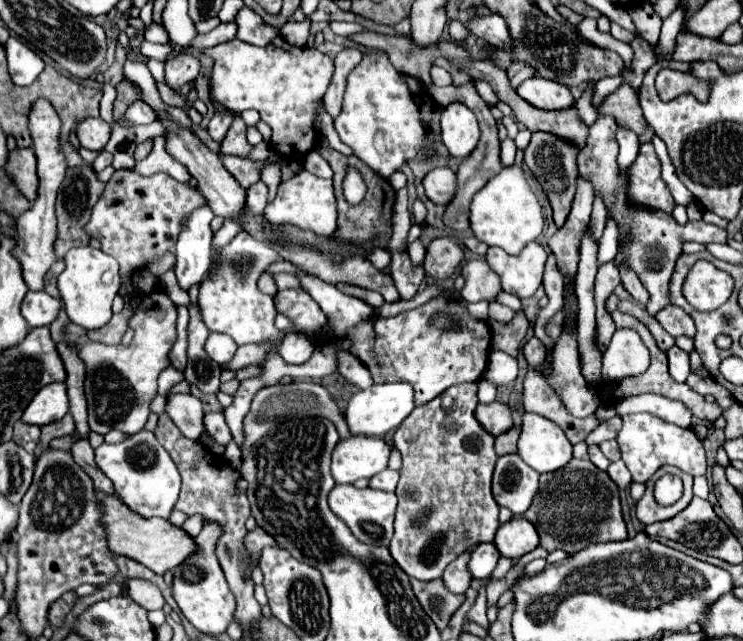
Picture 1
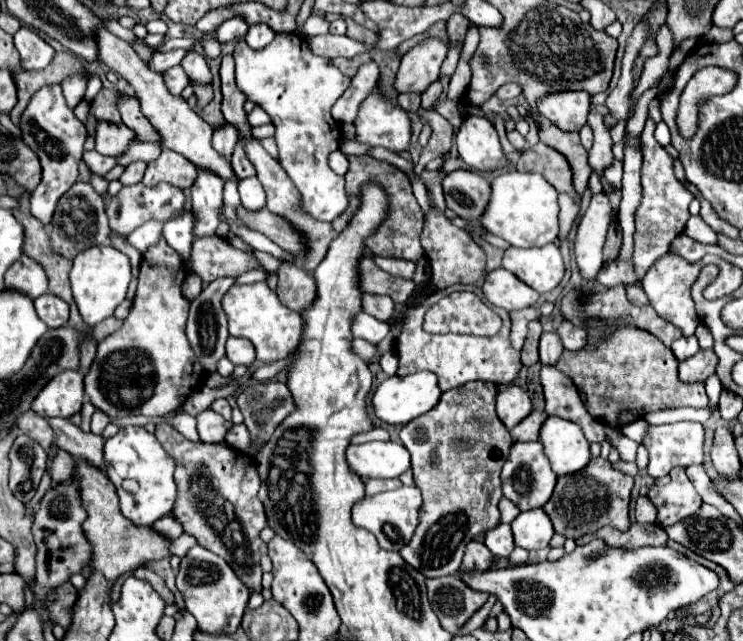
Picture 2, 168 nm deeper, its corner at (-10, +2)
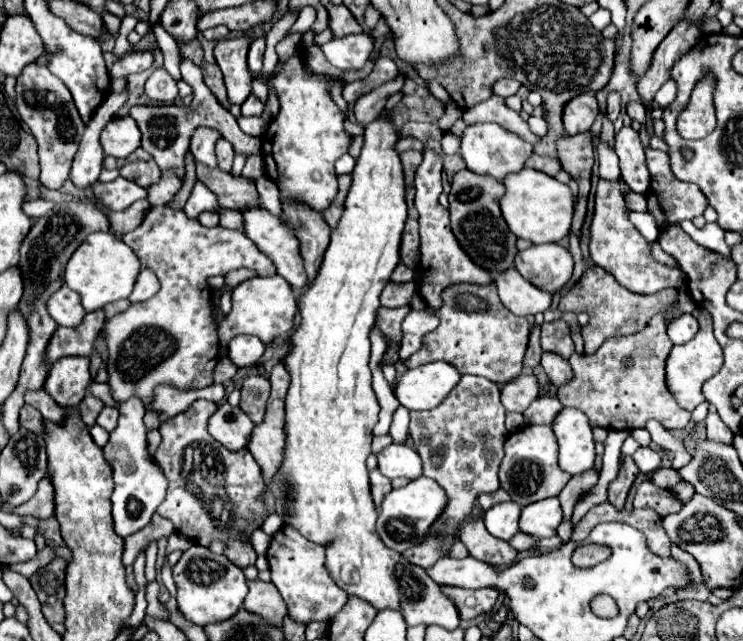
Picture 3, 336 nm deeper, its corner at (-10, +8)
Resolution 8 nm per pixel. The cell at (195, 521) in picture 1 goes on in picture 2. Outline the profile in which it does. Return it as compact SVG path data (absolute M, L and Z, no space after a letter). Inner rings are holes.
M183 533L171 542L170 550L173 555L183 558L183 556L196 544L197 541L193 536Z

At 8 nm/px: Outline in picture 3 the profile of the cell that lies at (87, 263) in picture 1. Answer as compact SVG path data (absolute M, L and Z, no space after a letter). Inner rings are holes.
M93 232L89 234L83 244L75 250L71 260L67 262L65 284L81 296L81 304L87 312L99 310L109 302L127 298L133 292L135 280L141 272L141 262L135 252L113 232Z

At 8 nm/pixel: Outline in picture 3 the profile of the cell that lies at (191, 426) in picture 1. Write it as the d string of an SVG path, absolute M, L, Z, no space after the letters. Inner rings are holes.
M227 400L217 406L217 412L209 420L211 436L231 452L247 446L253 428L255 424L251 422L251 418L239 406L233 408Z

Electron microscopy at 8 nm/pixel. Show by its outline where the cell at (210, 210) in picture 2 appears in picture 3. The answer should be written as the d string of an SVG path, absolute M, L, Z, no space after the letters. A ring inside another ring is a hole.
M195 128L195 132L191 134L191 154L195 156L195 160L217 168L215 164L215 144L217 140L223 138L223 134L219 130L213 128Z

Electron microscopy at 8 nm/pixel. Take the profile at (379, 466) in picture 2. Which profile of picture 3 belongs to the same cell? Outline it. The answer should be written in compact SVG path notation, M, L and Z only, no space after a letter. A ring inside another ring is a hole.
M391 444L387 446L379 456L379 470L383 476L387 478L409 478L415 480L419 476L423 476L423 462L419 458L419 454L415 452L415 448L407 446L407 444Z

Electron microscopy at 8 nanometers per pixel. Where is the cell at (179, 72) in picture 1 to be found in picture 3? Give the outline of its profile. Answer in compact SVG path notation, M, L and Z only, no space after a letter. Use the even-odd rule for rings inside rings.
M157 68L149 80L145 82L145 94L159 106L163 104L171 104L179 90L177 90L177 82L169 76L169 72L165 68Z

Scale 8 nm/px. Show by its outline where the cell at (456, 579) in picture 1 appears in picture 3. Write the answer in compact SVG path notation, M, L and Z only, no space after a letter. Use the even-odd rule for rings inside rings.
M483 518L467 520L461 528L461 540L473 558L489 566L511 566L519 556L515 548L487 532Z

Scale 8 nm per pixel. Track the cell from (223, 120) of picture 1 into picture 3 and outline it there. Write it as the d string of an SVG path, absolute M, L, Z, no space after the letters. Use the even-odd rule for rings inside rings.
M223 138L223 140L219 140L219 144L217 144L217 148L215 148L215 154L217 154L219 170L223 170L223 172L231 172L235 152L233 152L233 146L231 146L225 138Z

